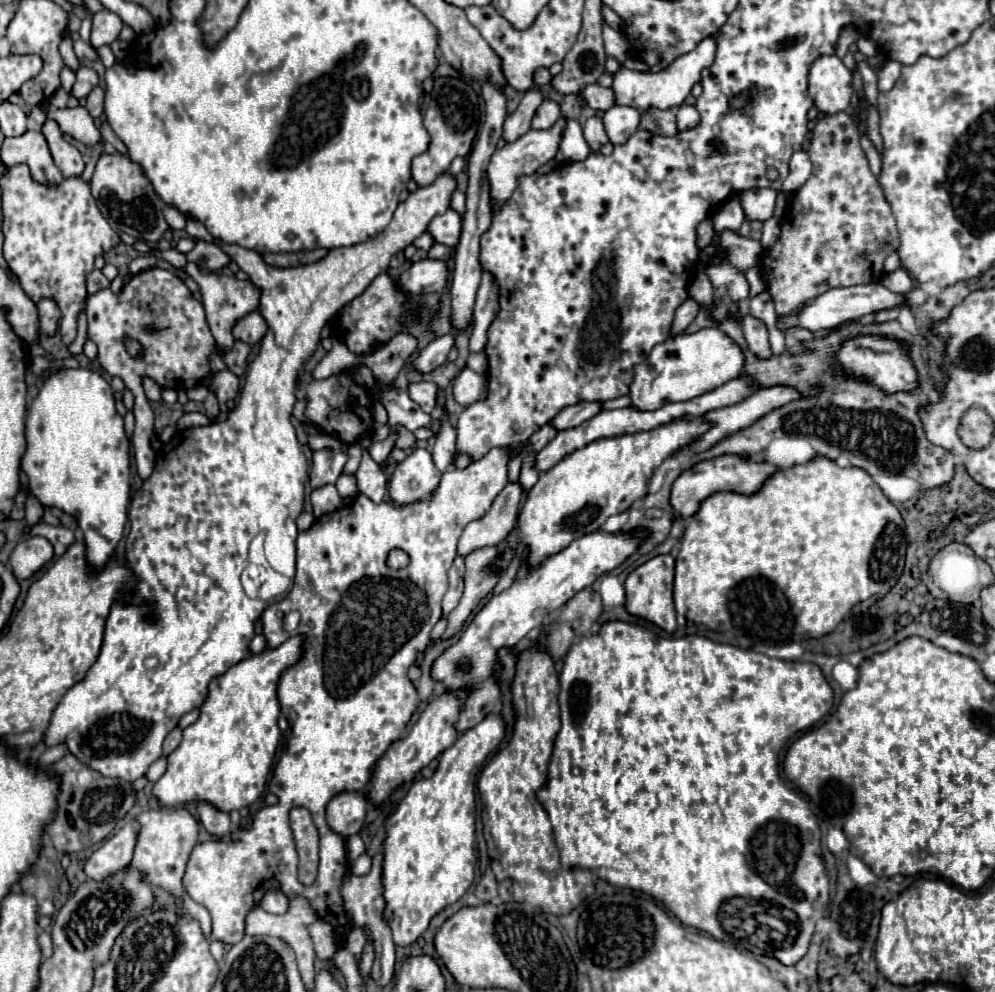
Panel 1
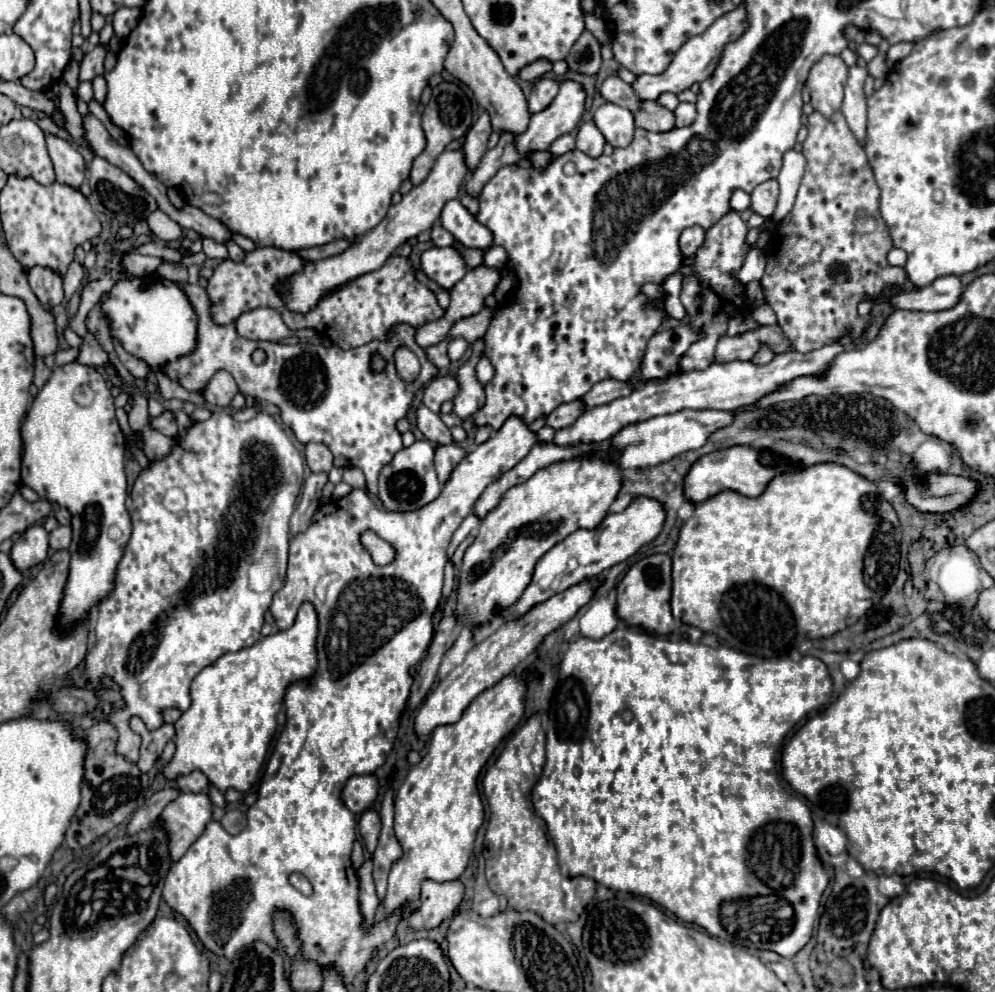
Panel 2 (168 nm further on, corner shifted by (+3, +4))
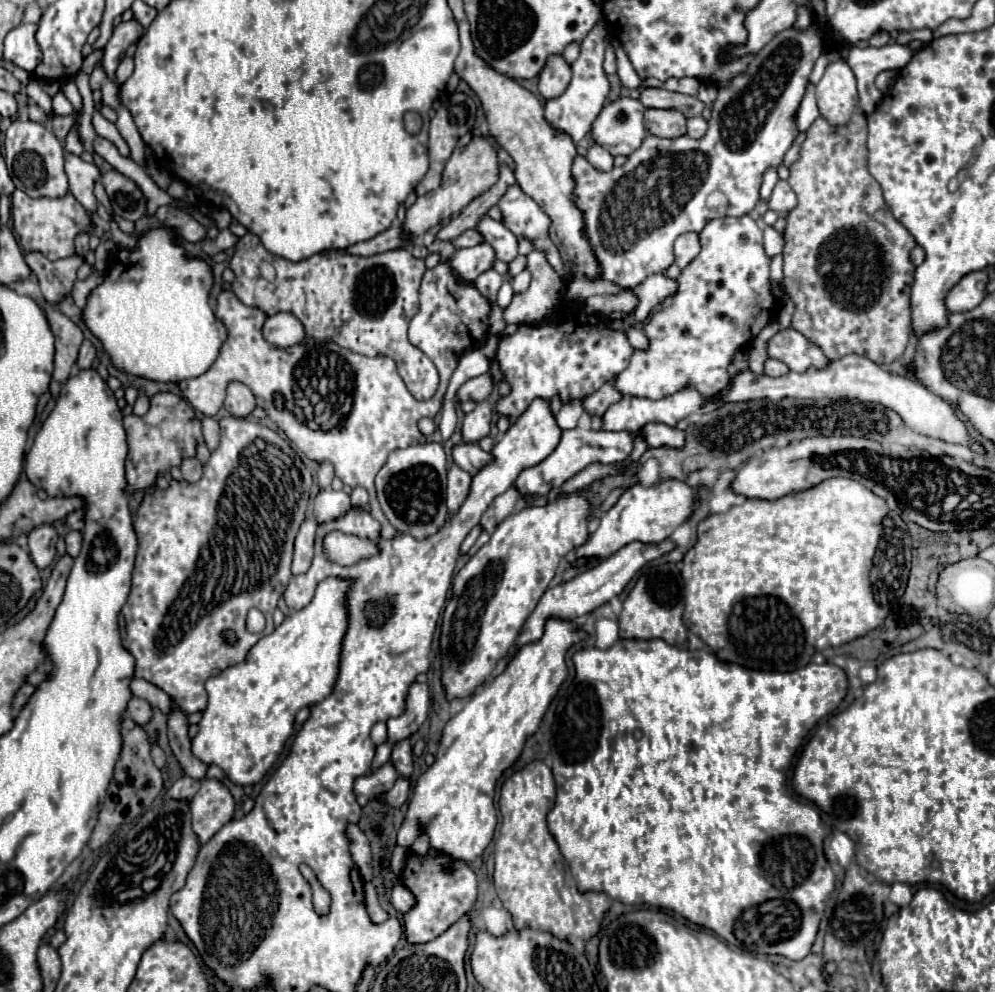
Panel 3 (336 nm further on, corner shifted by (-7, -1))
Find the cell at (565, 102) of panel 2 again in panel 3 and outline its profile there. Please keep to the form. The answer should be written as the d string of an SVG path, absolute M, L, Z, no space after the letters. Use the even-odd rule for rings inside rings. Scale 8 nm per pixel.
M600 21L600 23L596 23L592 27L592 31L582 41L580 57L572 65L572 81L570 81L568 89L560 97L546 101L546 113L544 113L546 121L550 123L550 127L554 131L570 135L574 143L582 141L590 133L592 123L600 115L604 99L606 99L606 95L610 91L610 83L608 83L606 73L602 69L604 49L606 49L606 41L604 39L606 39L606 23Z

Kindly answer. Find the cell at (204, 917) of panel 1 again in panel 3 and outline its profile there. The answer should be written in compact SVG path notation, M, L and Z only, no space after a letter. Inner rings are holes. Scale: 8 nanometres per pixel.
M206 779L190 801L190 813L192 831L198 835L198 843L204 845L224 823L232 819L234 799L220 781Z

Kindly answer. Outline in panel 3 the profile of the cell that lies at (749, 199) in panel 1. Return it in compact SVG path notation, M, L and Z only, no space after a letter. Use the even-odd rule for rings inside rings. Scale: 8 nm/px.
M778 181L768 199L768 207L782 215L782 213L788 213L790 209L794 209L794 205L796 205L796 193L788 185L788 181Z

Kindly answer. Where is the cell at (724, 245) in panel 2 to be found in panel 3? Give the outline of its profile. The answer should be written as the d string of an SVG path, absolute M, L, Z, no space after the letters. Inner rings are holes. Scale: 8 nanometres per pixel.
M744 215L744 217L714 219L714 221L710 221L710 223L700 231L700 241L702 241L702 253L700 253L700 255L682 271L682 275L678 277L678 283L680 283L678 295L664 299L662 305L660 305L660 309L658 309L656 313L652 313L650 319L644 323L644 335L646 335L648 341L650 341L650 349L648 349L648 351L634 351L634 357L630 359L630 365L618 375L618 379L616 379L616 389L618 389L622 395L662 399L662 397L674 395L676 391L680 391L680 389L686 387L686 385L694 385L700 393L706 393L706 395L718 393L722 387L726 387L726 381L728 381L728 365L730 365L736 349L748 345L750 341L754 341L756 335L758 335L758 333L764 329L764 325L768 323L768 319L774 317L774 297L772 297L772 291L770 291L770 257L768 257L766 251L764 251L762 229L756 225L756 221L754 221L752 217L748 217L748 215Z

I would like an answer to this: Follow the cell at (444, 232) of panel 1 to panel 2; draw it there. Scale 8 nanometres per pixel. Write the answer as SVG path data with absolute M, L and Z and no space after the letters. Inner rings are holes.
M450 200L440 216L442 226L452 232L456 236L456 240L460 244L464 244L466 248L478 248L478 250L490 250L492 244L492 232L488 232L488 228L484 228L476 216L472 216L462 204L460 200Z

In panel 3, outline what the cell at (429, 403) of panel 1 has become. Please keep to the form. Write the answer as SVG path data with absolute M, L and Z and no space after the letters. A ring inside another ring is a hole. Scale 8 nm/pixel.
M480 375L474 379L468 379L456 393L456 403L462 401L482 401L492 391L492 379L488 375Z

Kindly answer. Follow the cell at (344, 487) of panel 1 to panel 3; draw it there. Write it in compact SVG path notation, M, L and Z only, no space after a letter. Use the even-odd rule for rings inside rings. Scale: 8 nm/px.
M326 489L326 491L322 491L322 493L316 495L314 515L318 517L320 523L326 523L326 521L332 521L332 519L340 517L350 507L352 507L350 505L350 495L346 495L344 491Z

